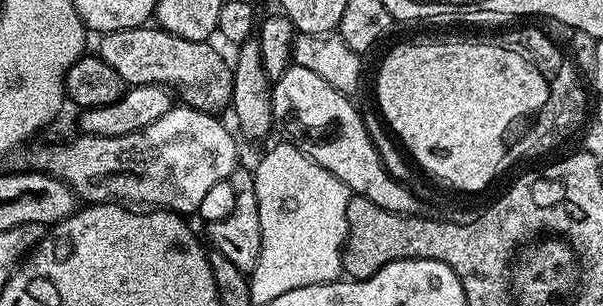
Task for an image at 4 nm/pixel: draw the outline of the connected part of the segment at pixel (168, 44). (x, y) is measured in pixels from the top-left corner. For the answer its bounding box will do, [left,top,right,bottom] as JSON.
[97,26,233,114]

